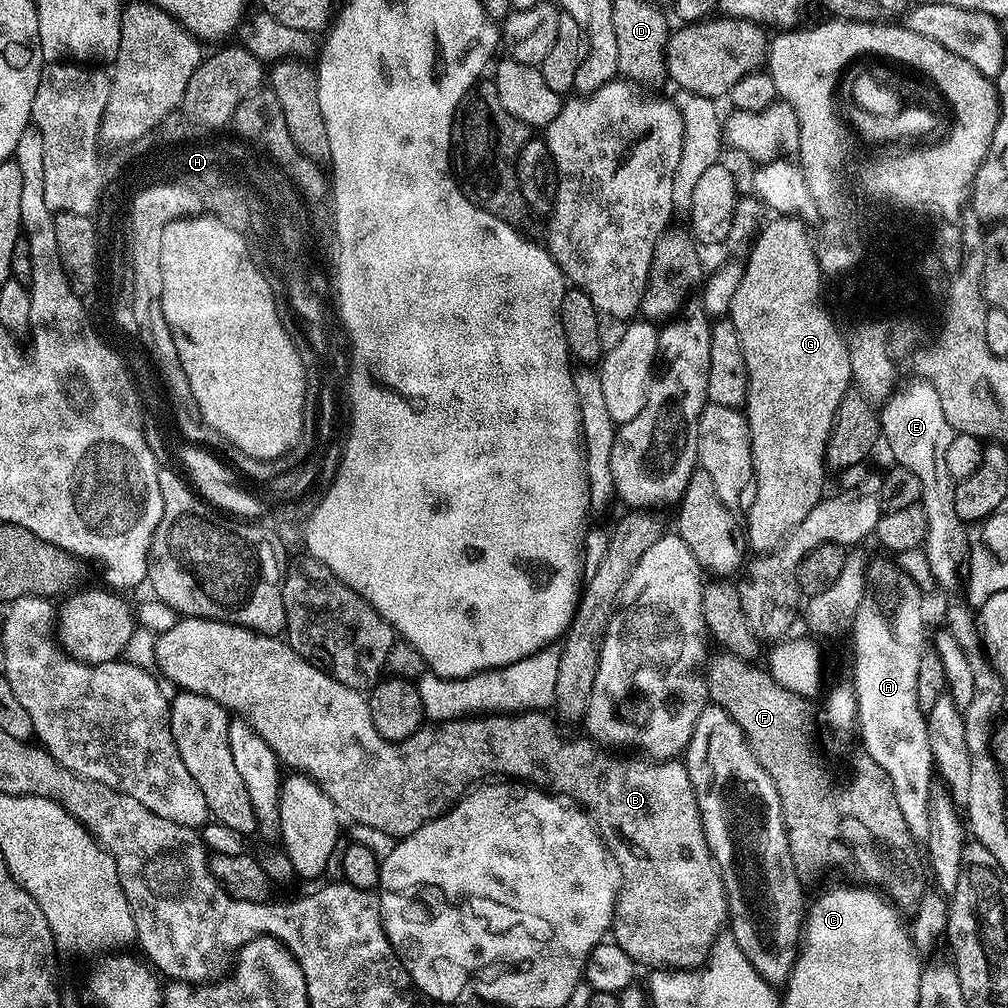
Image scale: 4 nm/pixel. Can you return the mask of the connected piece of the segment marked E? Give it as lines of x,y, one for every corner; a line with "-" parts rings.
919,378
911,379
905,384
897,383
892,395
883,401
879,409
880,431
883,443
888,443
888,448
896,459
895,463
910,470
910,474
914,474
918,477
918,482
922,482
919,505
926,514
926,538
922,549
934,580
940,584
948,584
959,576
961,579
968,555
966,524
958,518
958,510
954,506
957,481
950,478
950,469
946,466
946,450
950,447
950,442
954,442
957,433
953,432
950,422
946,422
938,390
934,390
930,382

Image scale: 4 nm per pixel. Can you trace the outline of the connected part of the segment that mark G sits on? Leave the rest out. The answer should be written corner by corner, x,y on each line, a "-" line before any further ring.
768,224
761,227
757,237
752,241
747,253
744,268
740,272
740,285
734,290
734,298
730,302
727,315
734,322
734,330
738,330
738,342
742,342
742,358
746,358
746,374
748,375
748,397
744,400
743,411
748,418
748,433
752,436
752,482
754,491
748,504
748,524
746,520
746,544
756,554
771,554
791,535
802,518
818,506
824,492
824,472
826,473
826,449
828,436
832,433
832,423
836,421
836,411
844,395
853,387
852,367
850,366
850,350
843,341
837,328
837,321
828,317
826,309
820,305
820,280
822,273
814,251
814,241
800,224

